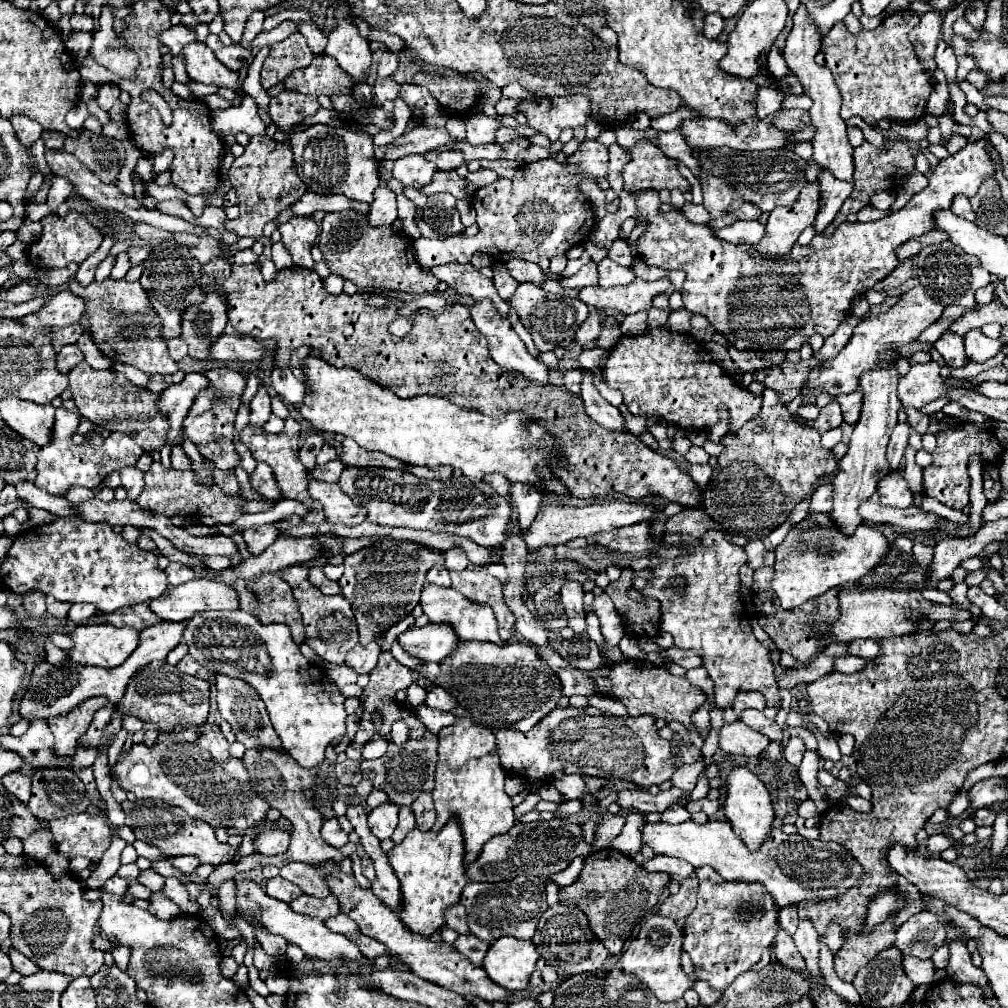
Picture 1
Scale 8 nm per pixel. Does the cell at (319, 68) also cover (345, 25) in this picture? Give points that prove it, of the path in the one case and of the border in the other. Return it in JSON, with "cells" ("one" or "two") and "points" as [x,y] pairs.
{"cells":"two","points":[[324,53],[327,56],[332,56],[332,59],[335,59],[336,63],[339,63],[339,66],[351,78]]}

